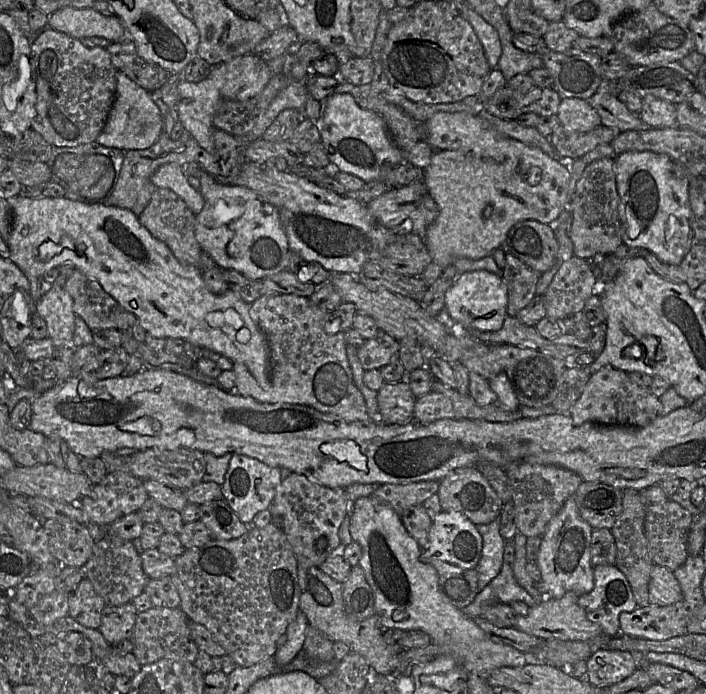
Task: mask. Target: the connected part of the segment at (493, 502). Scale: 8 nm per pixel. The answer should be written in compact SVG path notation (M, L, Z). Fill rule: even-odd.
M474 466L450 472L439 481L437 495L443 511L460 512L475 525L492 522L503 505Z

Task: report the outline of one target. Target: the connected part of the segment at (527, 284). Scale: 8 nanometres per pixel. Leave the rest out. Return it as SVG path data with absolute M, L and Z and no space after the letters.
M509 253L505 254L505 260L506 265L500 277L508 293L507 313L516 316L536 295L536 285L541 274Z

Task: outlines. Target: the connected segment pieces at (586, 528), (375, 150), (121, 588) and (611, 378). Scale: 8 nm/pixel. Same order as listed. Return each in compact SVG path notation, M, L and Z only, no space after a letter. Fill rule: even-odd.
M574 495L569 497L549 521L546 529L541 536L541 543L536 559L536 565L541 574L541 581L548 587L548 596L543 595L542 601L547 598L561 598L567 592L572 592L577 596L589 593L594 587L593 566L590 559L590 540L592 527L585 522L579 515Z
M333 93L321 102L321 114L316 120L331 167L351 173L365 183L383 180L385 174L405 161L405 155L395 144L384 119L377 113L361 108L349 93Z
M106 531L97 539L84 569L85 577L91 581L97 593L110 606L132 603L135 597L145 591L151 579L145 573L141 555L133 543Z
M611 366L590 372L581 396L568 415L576 425L593 422L602 425L643 427L659 416L659 398L649 388L635 384L628 373Z

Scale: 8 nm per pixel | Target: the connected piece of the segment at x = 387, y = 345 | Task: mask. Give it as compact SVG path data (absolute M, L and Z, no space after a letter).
M380 331L376 337L364 341L357 349L357 357L364 371L380 369L391 362L398 350L399 341Z

